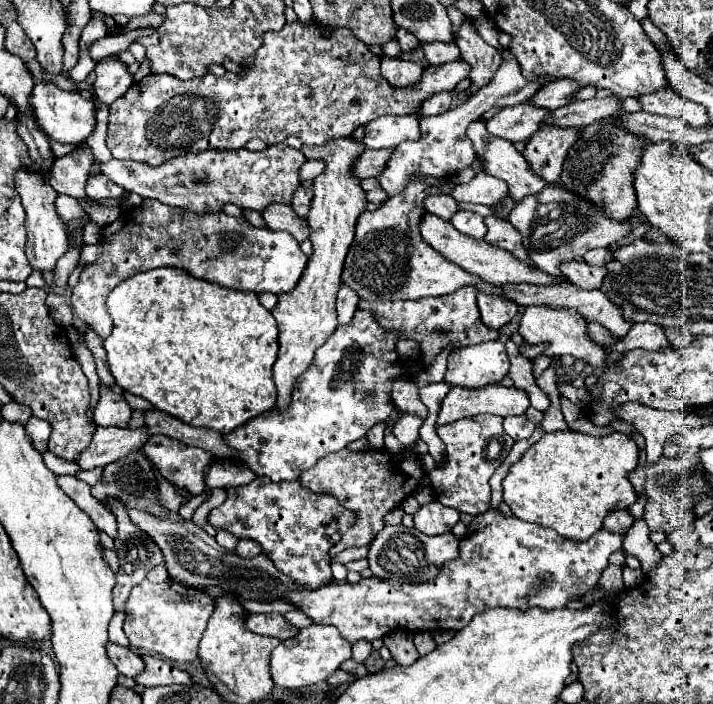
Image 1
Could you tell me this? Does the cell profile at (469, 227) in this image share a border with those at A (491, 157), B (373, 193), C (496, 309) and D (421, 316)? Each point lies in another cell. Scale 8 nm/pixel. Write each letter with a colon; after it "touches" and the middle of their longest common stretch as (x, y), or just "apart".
A: apart
B: apart
C: apart
D: apart

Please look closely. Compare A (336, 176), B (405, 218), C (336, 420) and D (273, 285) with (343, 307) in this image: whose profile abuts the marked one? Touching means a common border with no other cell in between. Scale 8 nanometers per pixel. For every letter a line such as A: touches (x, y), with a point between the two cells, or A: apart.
A: touches (335, 304)
B: touches (352, 289)
C: touches (350, 320)
D: apart

